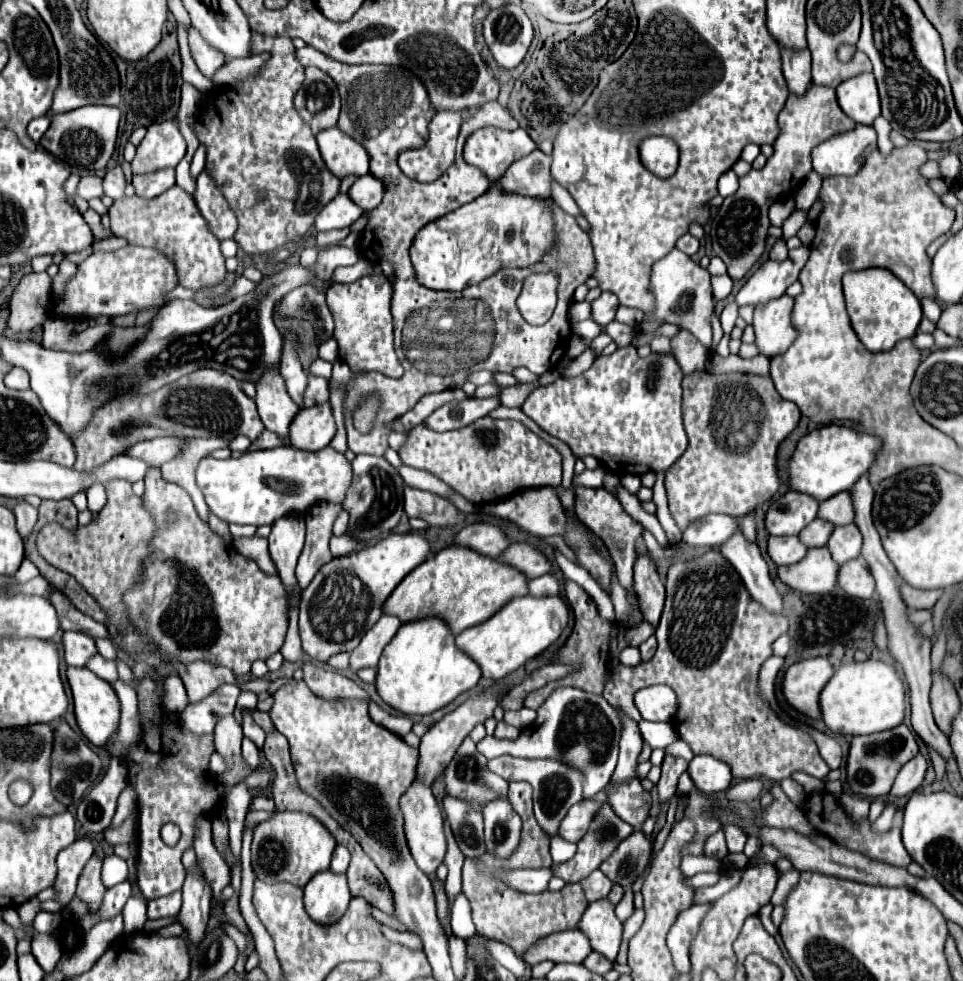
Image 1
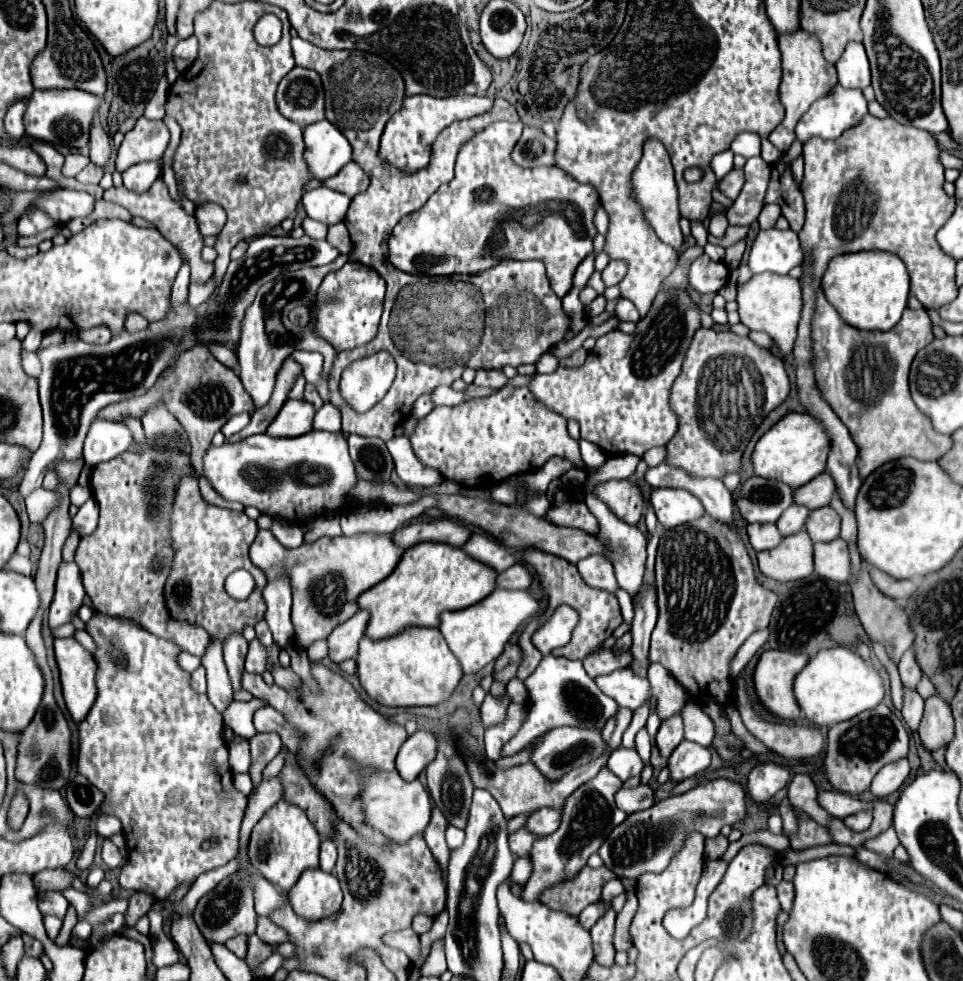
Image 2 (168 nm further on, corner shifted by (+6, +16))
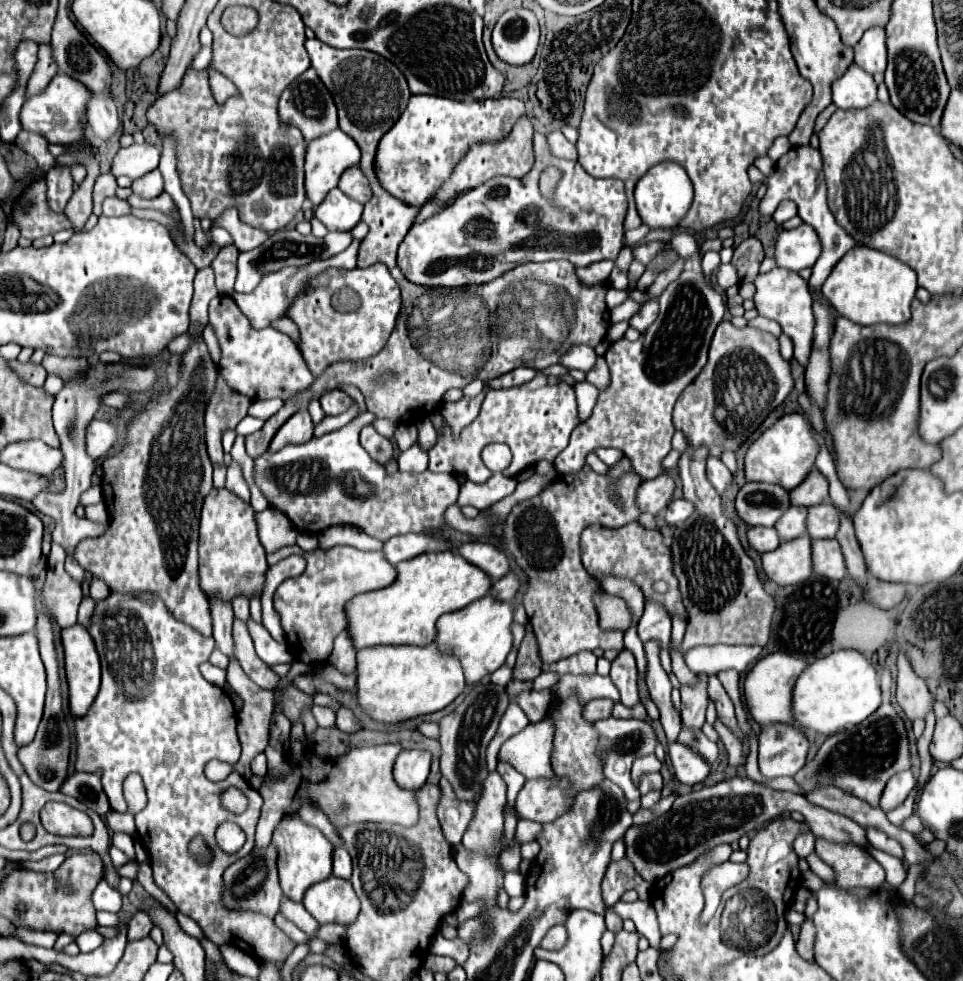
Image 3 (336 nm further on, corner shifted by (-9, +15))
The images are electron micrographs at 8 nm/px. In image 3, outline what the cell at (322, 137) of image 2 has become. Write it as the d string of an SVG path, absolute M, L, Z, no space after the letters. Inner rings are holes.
M336 129L324 137L318 137L314 141L310 141L306 145L306 163L304 163L304 169L306 169L306 181L304 181L304 187L306 187L306 197L312 201L314 207L318 207L324 197L328 195L330 189L334 189L338 185L338 179L340 175L352 167L352 165L358 165L360 161L360 149L356 145L356 141L352 137L348 137L344 131Z

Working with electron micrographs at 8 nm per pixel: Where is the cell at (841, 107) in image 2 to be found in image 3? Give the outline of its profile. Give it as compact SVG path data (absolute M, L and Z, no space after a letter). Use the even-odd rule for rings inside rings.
M852 63L848 73L832 85L832 97L840 109L862 109L876 101L876 83L870 73Z

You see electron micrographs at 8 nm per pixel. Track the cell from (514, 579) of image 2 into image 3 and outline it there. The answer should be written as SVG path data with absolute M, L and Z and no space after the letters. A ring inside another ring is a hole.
M508 573L502 579L498 579L498 581L492 583L492 589L490 589L488 595L498 597L498 601L512 601L514 595L516 595L516 591L518 591L518 585L520 585L518 577L514 573Z

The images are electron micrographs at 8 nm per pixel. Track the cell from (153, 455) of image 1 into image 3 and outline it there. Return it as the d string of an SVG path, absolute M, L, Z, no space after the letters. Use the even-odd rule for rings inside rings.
M92 419L92 425L88 427L88 437L86 437L86 449L92 459L98 459L102 455L108 455L110 447L118 443L118 433L114 425L108 421L98 421Z

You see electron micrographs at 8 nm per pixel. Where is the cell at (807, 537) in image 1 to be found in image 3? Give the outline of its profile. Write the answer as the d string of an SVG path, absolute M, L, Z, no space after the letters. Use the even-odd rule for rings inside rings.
M792 507L780 521L776 521L776 533L780 541L792 541L806 533L806 507Z

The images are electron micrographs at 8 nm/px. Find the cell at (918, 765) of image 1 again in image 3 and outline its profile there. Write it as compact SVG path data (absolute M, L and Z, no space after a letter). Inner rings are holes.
M910 769L904 771L904 773L896 773L896 777L892 777L888 781L888 785L882 793L880 809L888 813L888 809L896 809L896 805L902 805L914 785L916 785L916 779L914 779Z

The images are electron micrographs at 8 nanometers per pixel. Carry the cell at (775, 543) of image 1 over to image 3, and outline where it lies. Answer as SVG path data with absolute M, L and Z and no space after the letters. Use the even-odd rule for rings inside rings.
M750 527L746 531L746 539L748 539L750 547L756 549L758 553L774 551L780 545L776 529L772 529L772 527Z

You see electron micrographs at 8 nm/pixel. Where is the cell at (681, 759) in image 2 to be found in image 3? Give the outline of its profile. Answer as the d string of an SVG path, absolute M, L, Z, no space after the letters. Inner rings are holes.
M670 743L668 755L674 767L674 775L680 783L684 785L696 785L702 783L710 771L710 765L694 753L690 747L680 745L680 743Z

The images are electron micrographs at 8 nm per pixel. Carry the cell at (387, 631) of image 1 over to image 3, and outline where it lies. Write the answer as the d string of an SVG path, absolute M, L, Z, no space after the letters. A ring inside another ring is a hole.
M342 631L336 637L334 649L332 649L332 655L330 655L328 661L330 661L330 665L334 665L344 675L356 671L356 649L354 649L346 631Z

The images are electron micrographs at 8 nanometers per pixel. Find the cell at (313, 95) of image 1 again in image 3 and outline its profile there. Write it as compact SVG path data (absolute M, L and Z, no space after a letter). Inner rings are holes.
M308 69L304 71L298 79L294 79L282 93L280 97L280 107L278 107L278 117L284 121L284 125L294 125L300 129L304 135L304 141L314 141L316 137L322 137L324 133L330 133L332 129L338 127L338 115L336 115L336 105L332 101L332 95L320 81L320 77Z

